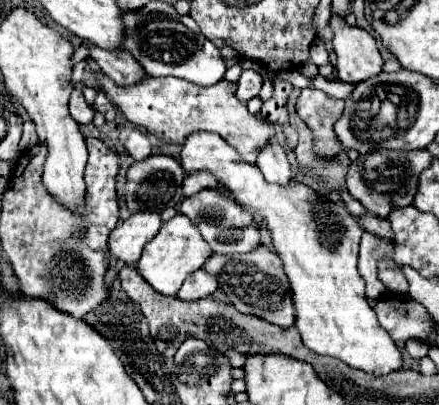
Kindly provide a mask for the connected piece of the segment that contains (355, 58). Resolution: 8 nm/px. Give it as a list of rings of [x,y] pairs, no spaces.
[[[331,17],[333,27],[333,47],[337,53],[337,73],[339,79],[357,85],[371,79],[383,71],[383,57],[377,49],[375,39],[359,27],[351,27],[347,19]]]

